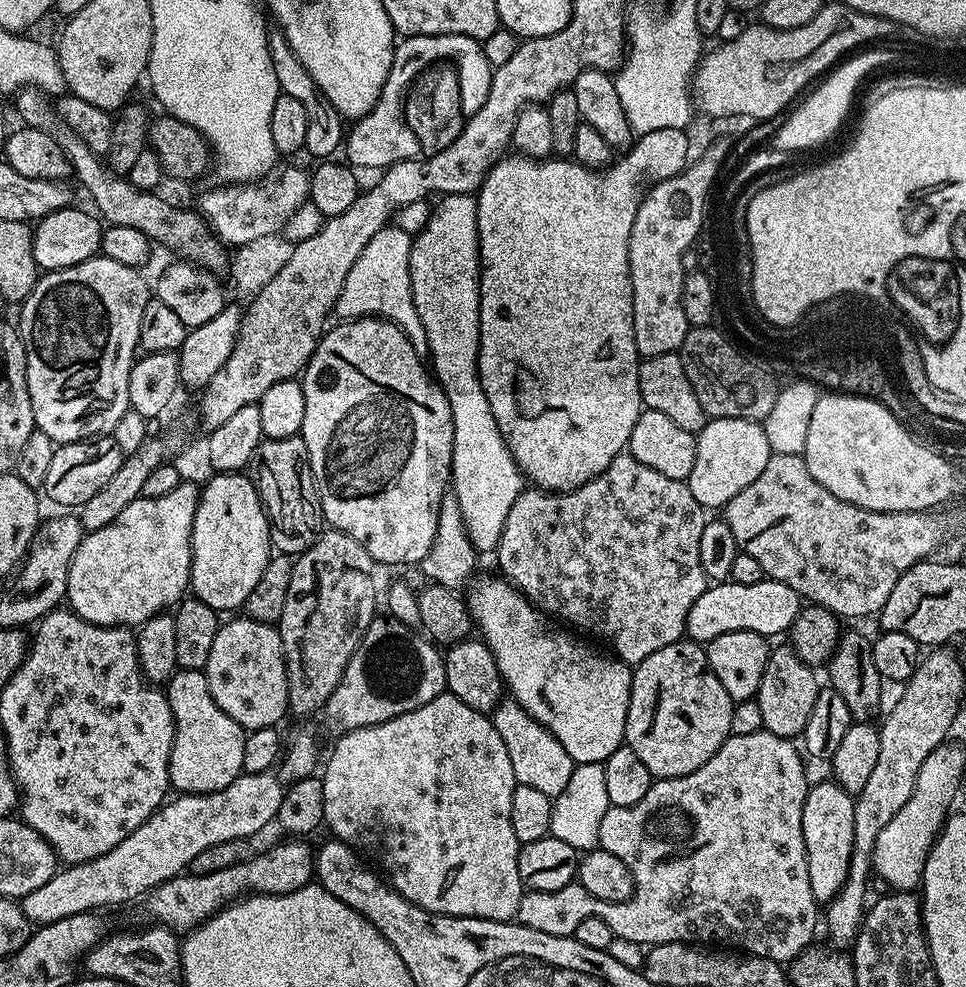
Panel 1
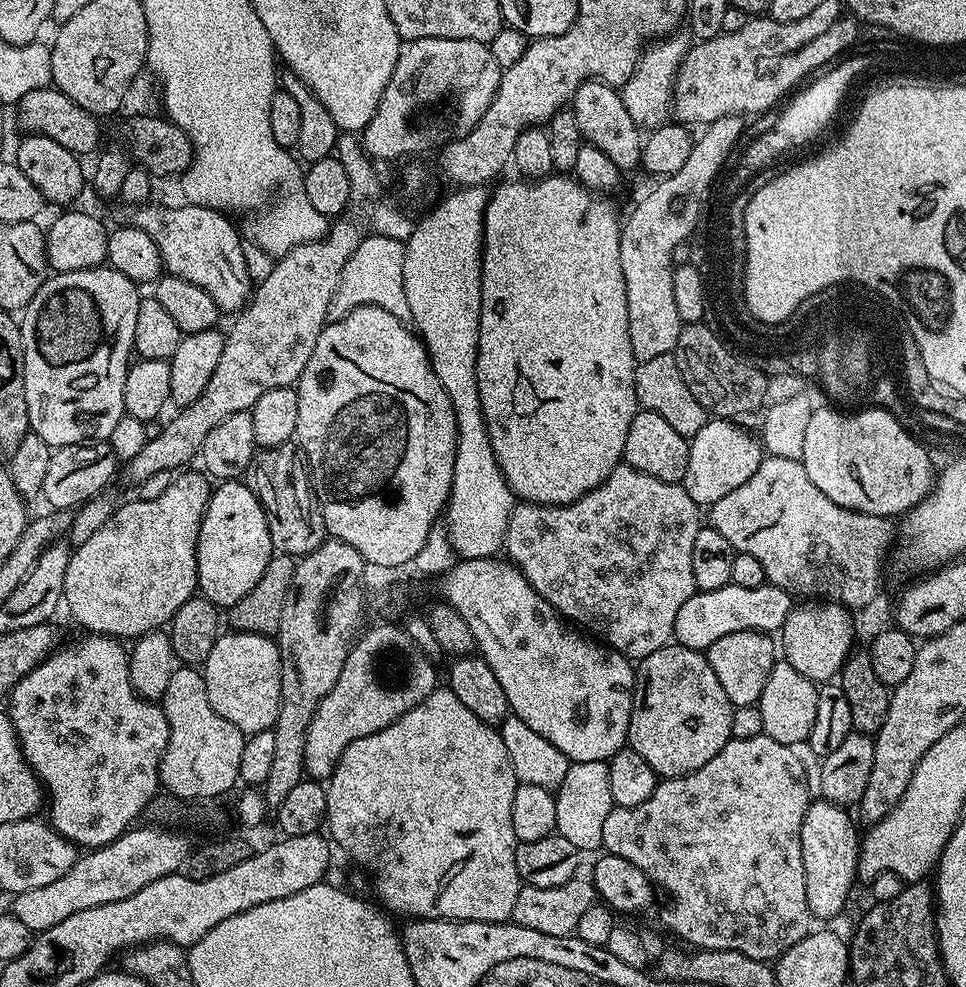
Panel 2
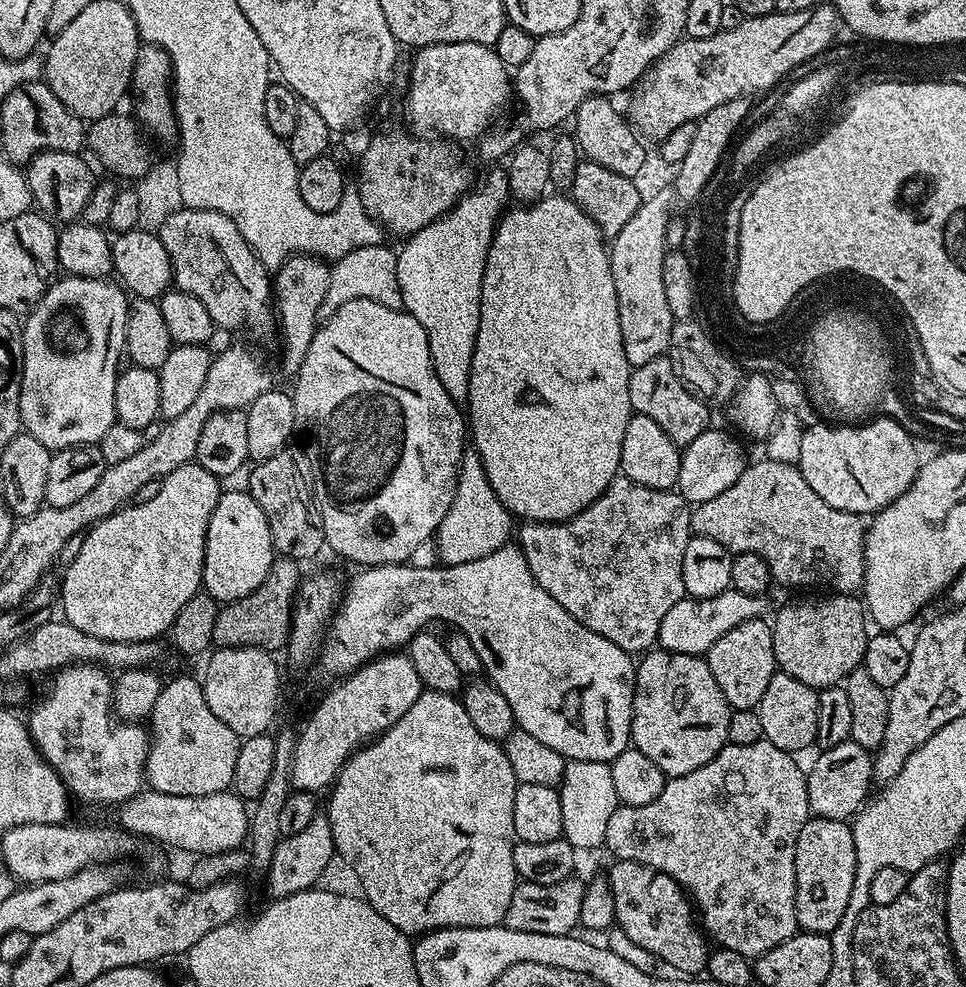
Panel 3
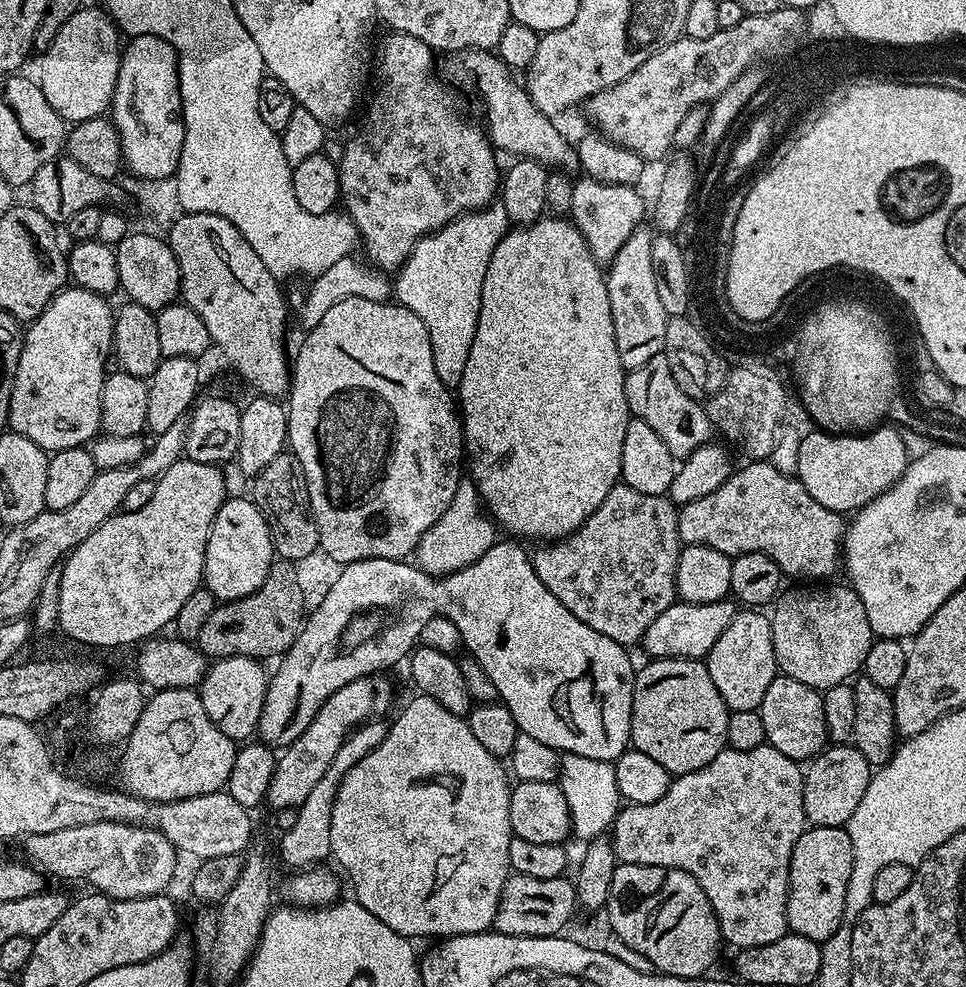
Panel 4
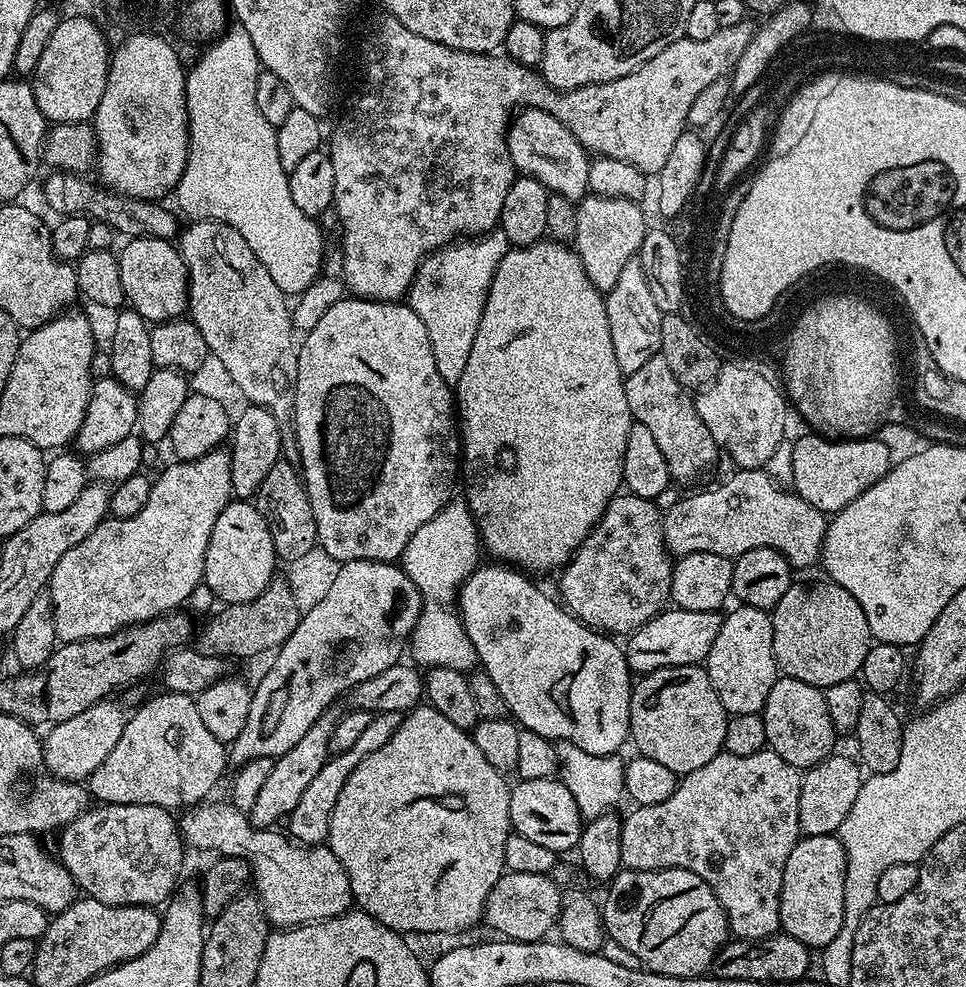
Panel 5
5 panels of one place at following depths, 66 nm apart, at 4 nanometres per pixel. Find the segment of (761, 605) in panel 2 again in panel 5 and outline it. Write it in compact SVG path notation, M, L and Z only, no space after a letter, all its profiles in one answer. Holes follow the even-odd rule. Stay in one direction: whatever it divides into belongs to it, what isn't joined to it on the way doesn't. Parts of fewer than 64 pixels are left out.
M675 606L661 610L653 620L627 637L628 667L633 673L643 674L666 666L703 665L710 654L710 646L714 646L714 638L718 638L721 619L719 611L682 610Z

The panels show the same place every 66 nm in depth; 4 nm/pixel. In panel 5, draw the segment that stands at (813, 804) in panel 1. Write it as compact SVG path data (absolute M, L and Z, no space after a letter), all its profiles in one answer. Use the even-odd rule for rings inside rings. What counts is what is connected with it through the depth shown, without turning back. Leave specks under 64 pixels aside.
M839 835L804 836L796 841L790 858L786 858L786 870L782 870L780 927L783 935L798 938L810 950L829 944L834 934L842 930L847 869L848 856Z

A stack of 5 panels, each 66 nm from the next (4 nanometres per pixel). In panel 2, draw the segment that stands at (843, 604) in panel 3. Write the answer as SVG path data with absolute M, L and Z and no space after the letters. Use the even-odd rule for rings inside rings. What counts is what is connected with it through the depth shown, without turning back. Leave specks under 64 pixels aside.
M808 602L806 606L795 605L786 622L778 632L778 642L783 659L790 662L794 670L817 684L835 679L841 666L853 651L853 613L840 604L831 602Z

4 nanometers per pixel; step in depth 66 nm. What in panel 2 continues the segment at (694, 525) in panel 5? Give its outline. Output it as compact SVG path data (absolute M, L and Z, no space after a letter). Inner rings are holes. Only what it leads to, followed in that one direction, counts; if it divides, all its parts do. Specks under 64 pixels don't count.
M770 455L763 457L757 470L742 486L711 504L706 512L706 524L724 535L736 552L754 554L762 565L767 583L786 590L793 598L819 598L849 610L864 608L875 602L880 592L880 563L884 560L884 547L894 536L891 519L855 512L838 506L838 502L830 502L830 498L826 498L826 494L810 482L803 460Z

